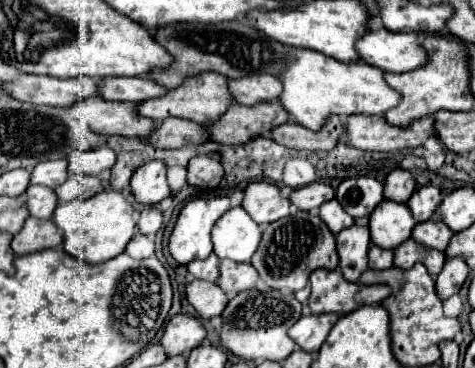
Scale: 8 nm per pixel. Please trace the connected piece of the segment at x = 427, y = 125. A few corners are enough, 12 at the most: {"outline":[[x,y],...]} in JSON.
{"outline":[[349,116],[349,144],[367,152],[419,148],[435,132],[423,118],[407,128],[381,116]]}

